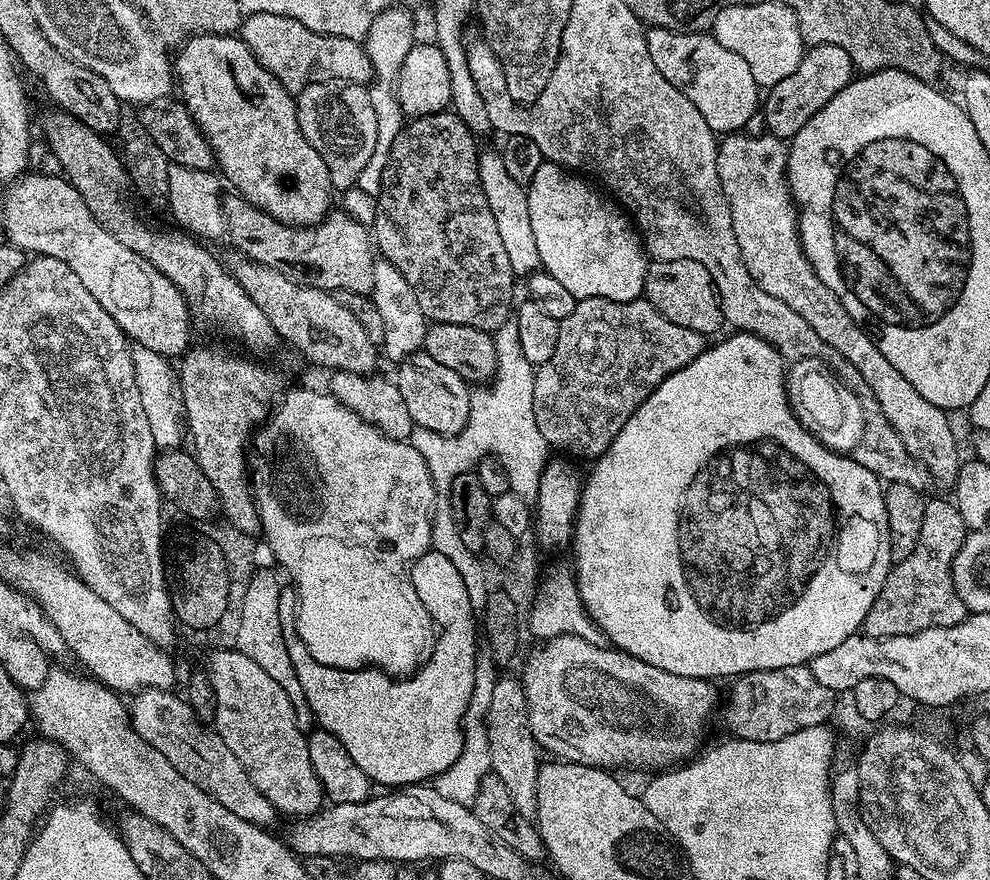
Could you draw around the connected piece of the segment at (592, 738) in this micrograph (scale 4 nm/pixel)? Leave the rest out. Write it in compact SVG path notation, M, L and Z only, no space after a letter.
M555 636L543 641L528 656L528 661L524 664L524 676L522 683L526 702L528 703L528 717L532 733L537 745L545 753L553 757L566 760L570 764L585 764L595 768L605 770L617 770L616 768L652 768L651 770L667 770L675 768L695 757L701 751L700 743L704 740L704 735L708 732L708 723L712 720L712 715L716 712L716 703L721 703L722 696L716 693L716 684L711 680L702 678L686 678L682 674L670 674L670 670L658 670L658 666L650 666L630 654L620 651L619 648L611 646L601 646L586 642L580 636Z

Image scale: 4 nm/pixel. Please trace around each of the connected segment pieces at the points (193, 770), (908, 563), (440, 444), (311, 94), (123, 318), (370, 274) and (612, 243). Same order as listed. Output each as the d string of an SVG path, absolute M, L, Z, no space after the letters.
M149 688L135 693L131 697L132 704L130 700L130 715L136 733L146 738L158 754L163 754L182 778L190 778L198 790L206 790L206 794L210 794L214 802L222 802L230 814L238 814L238 818L246 818L246 822L260 828L272 826L278 819L275 806L254 786L242 763L222 738L209 725L198 720L183 695L176 694L166 688Z
M929 499L922 510L918 542L906 558L893 563L886 582L882 582L882 590L878 590L878 598L874 598L874 606L866 610L863 635L870 638L905 636L938 626L958 626L958 622L967 620L969 610L962 598L958 598L958 590L954 590L952 563L969 531L951 499Z
M515 322L500 327L494 334L494 341L496 375L487 386L473 391L470 418L464 429L457 436L434 434L434 430L425 428L412 429L410 442L414 450L422 454L422 462L426 462L426 470L430 470L432 485L439 500L445 499L444 492L450 494L448 476L452 476L452 472L471 472L484 456L495 456L502 466L506 466L514 494L529 502L535 501L539 494L539 483L550 459L550 449L546 438L542 438L542 430L538 430L538 422L534 422L534 366L526 362L526 354L522 354L522 342L518 342Z
M312 82L298 93L295 102L298 126L310 142L310 146L314 146L314 150L318 150L322 162L326 162L333 189L345 190L353 187L362 168L366 166L366 162L374 152L377 137L378 123L375 121L374 108L370 106L368 88L351 82Z
M60 174L32 175L21 176L9 187L12 189L4 200L7 239L25 253L66 262L78 274L78 282L94 294L102 310L139 347L169 358L183 357L193 343L188 323L193 323L194 317L178 286L162 270L150 266L142 254L134 254L130 246L122 246L114 234L107 232L67 178Z
M231 195L223 197L222 220L223 223L228 223L232 244L241 252L239 254L241 257L262 266L270 266L270 270L278 270L286 278L295 280L297 284L321 288L324 292L335 293L337 290L350 290L364 295L371 293L374 286L374 266L376 265L374 240L369 229L363 223L353 220L345 211L337 210L337 212L333 211L325 216L321 223L311 226L286 224L283 220L275 220L269 212L263 212L255 204L245 200L243 196Z
M546 162L538 166L534 178L526 185L530 226L534 229L534 238L538 242L543 271L558 278L558 282L562 282L562 286L566 286L570 294L581 300L606 298L614 302L630 302L641 299L650 263L650 257L644 250L644 241L625 209L609 199L603 191L595 192L587 182L589 183L583 175L565 168L563 164Z

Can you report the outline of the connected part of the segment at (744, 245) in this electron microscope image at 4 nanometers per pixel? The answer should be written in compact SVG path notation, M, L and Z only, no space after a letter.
M728 134L719 141L717 170L730 206L734 238L738 238L738 249L741 250L742 262L746 262L746 270L750 270L750 278L754 278L766 294L782 298L790 310L802 314L802 318L810 322L814 334L818 334L826 346L834 346L834 350L838 350L838 354L849 360L858 374L870 382L874 398L878 398L878 406L882 406L882 414L886 414L902 440L902 446L906 446L910 455L928 471L929 477L945 486L955 484L962 455L956 449L949 413L934 406L934 402L926 402L926 398L922 398L922 394L918 394L918 390L914 390L914 386L910 386L910 382L906 382L906 378L886 362L886 354L882 354L872 337L856 325L850 314L846 314L842 302L838 302L835 294L818 278L811 262L804 257L798 209L788 187L785 141L771 134L744 135Z

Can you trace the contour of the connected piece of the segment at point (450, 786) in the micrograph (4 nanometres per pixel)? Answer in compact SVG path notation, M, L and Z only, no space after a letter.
M485 644L479 645L476 650L474 666L474 689L471 690L470 702L467 703L466 714L463 716L463 746L453 766L437 775L432 782L438 794L445 796L453 802L471 807L477 797L478 786L482 778L489 775L492 763L489 758L488 727L486 714L489 712L490 696L498 674L498 665L492 656L492 651Z

